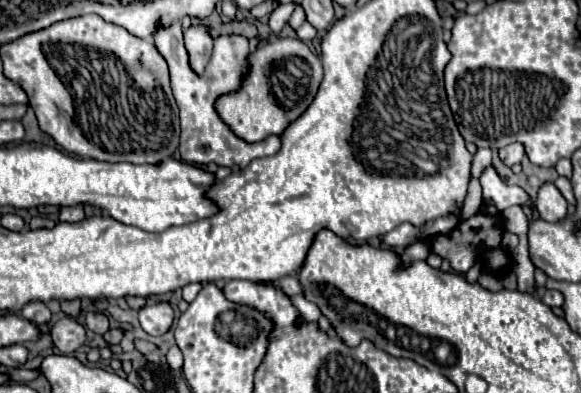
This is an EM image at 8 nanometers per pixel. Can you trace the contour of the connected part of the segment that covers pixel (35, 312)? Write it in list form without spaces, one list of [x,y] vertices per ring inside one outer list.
[[[31,301],[31,303],[27,303],[25,309],[21,311],[21,315],[23,315],[27,321],[35,323],[35,325],[47,325],[47,323],[51,321],[51,311],[49,311],[47,305],[41,303],[41,301]]]

